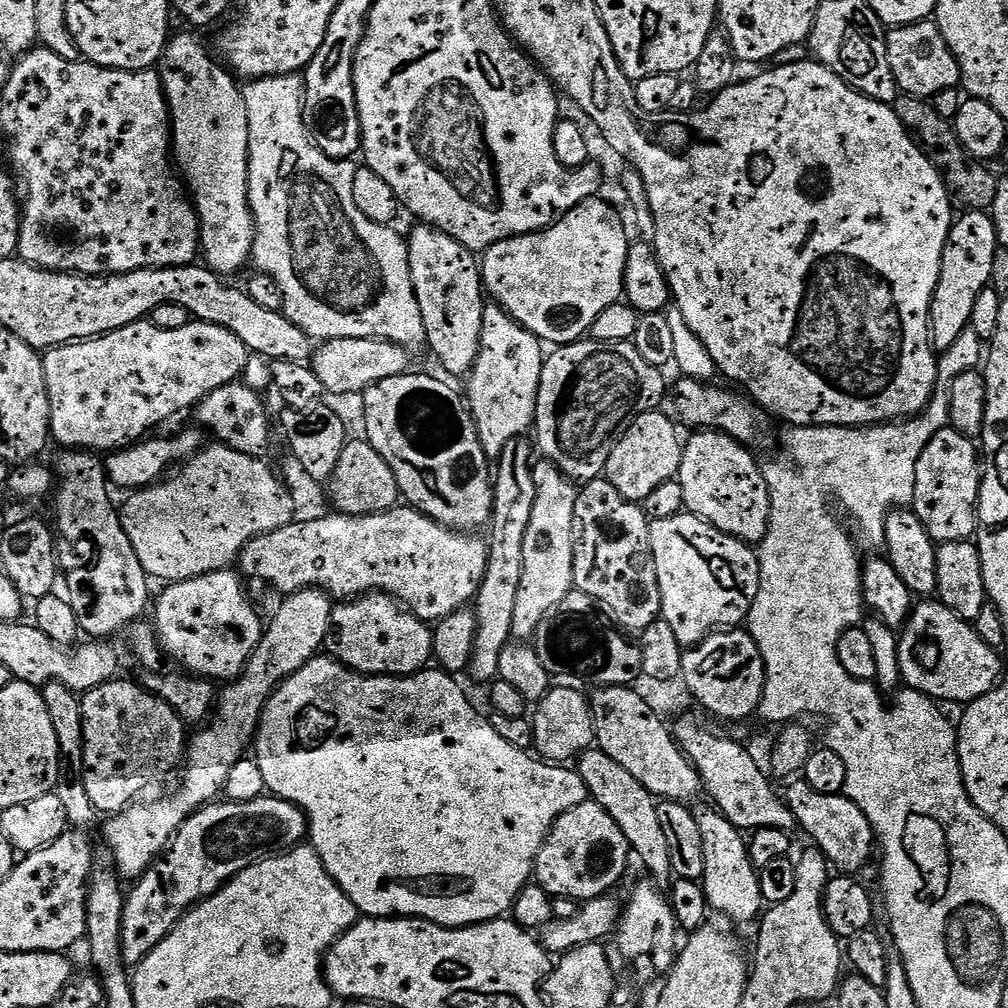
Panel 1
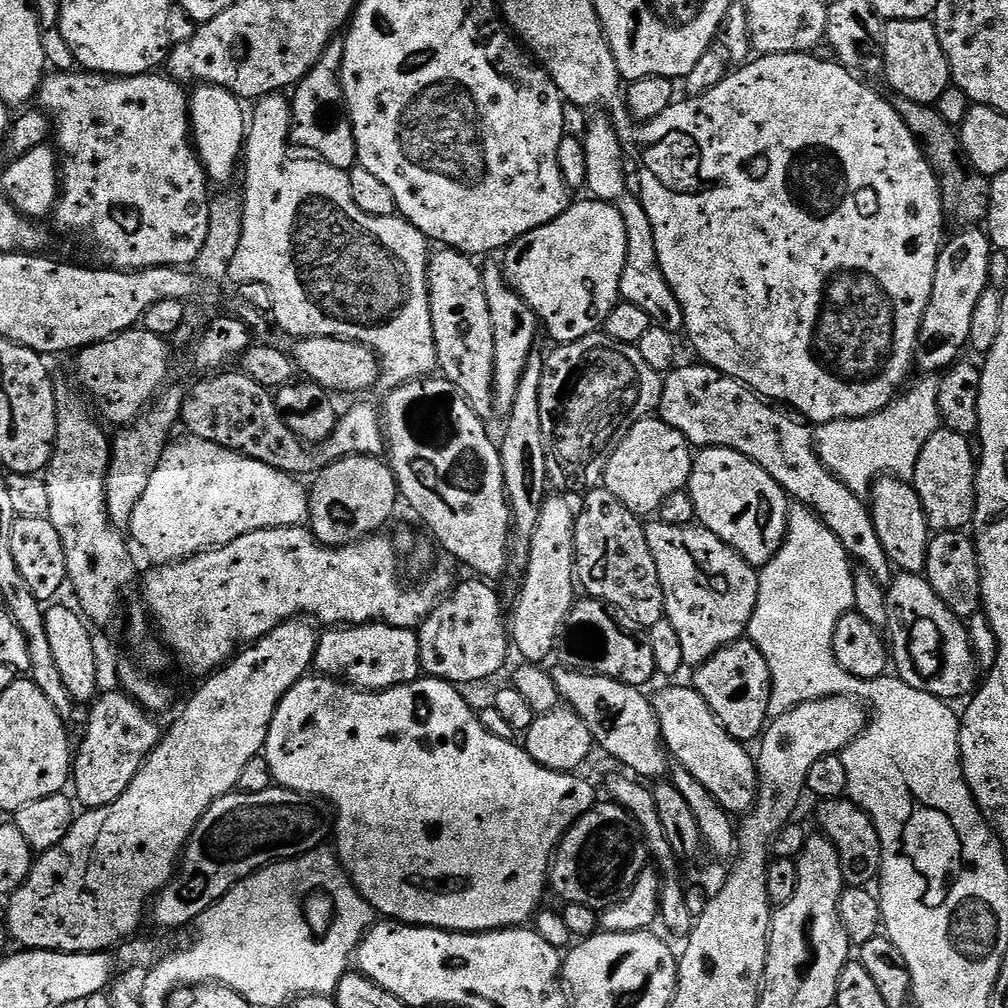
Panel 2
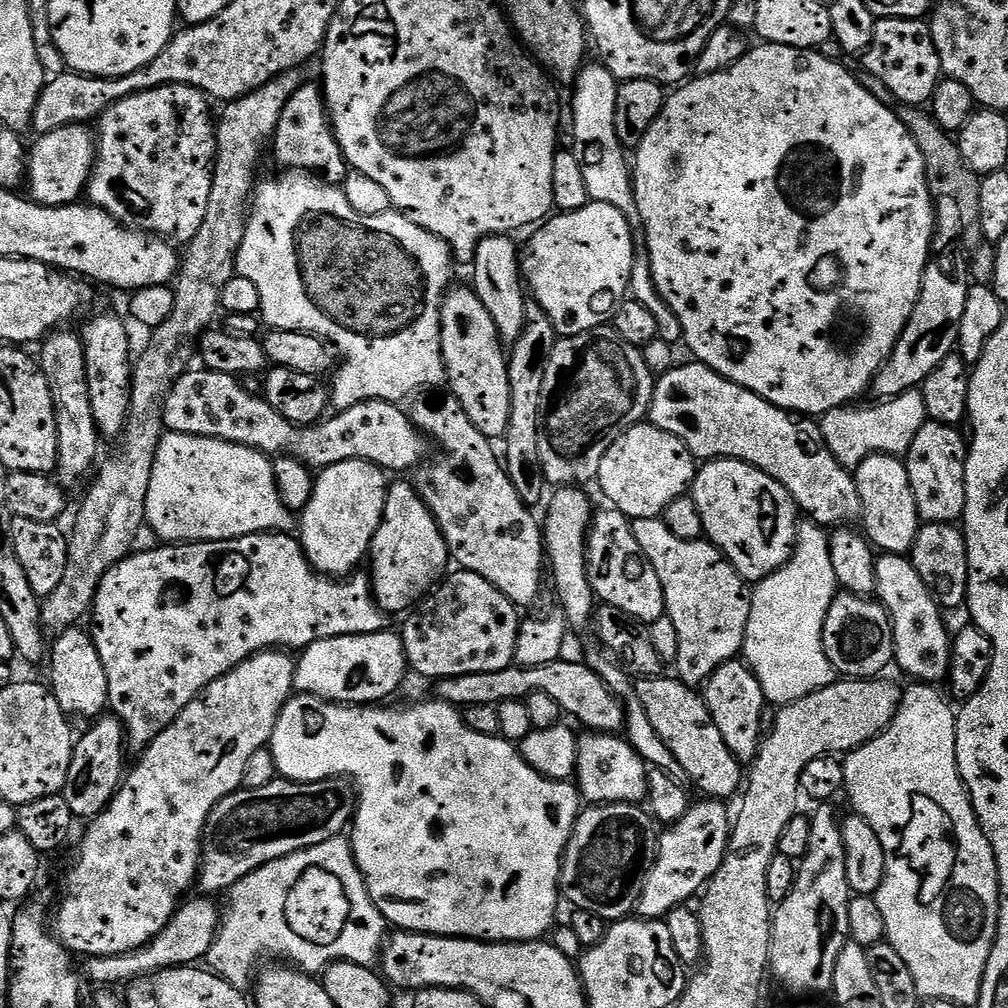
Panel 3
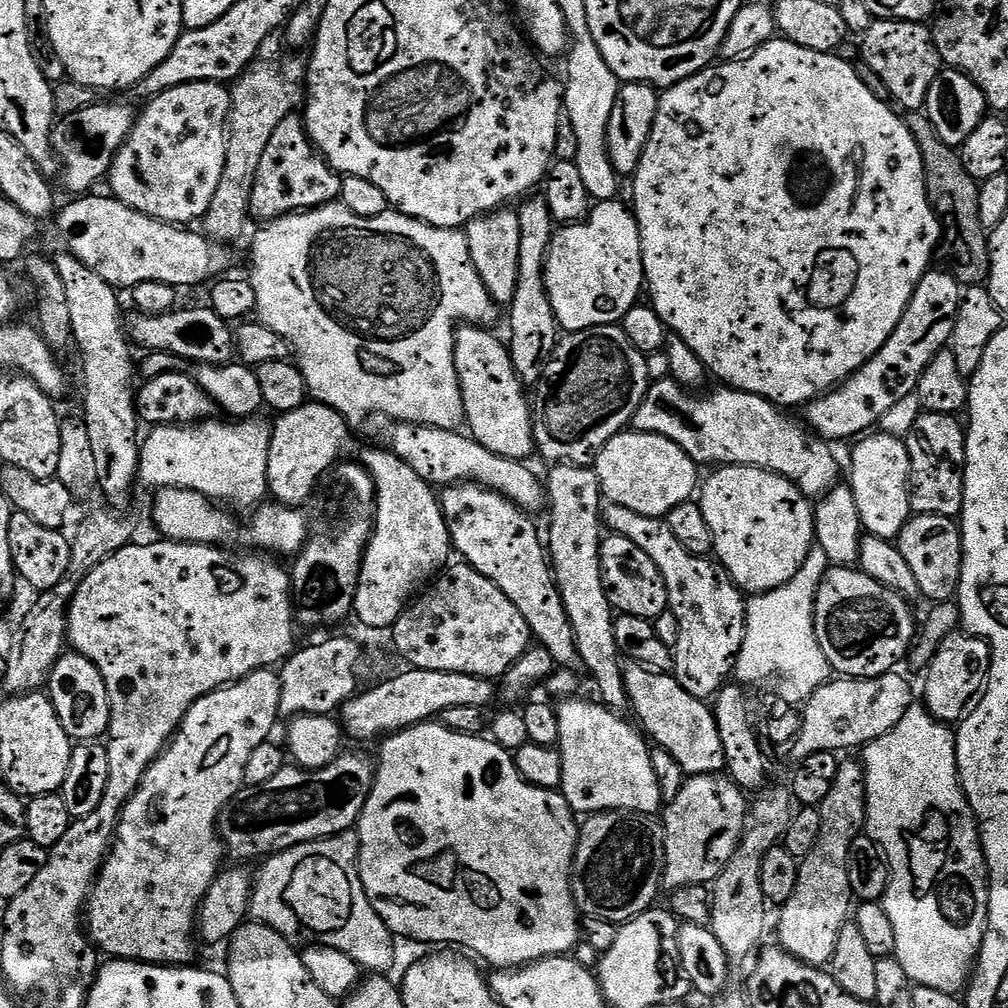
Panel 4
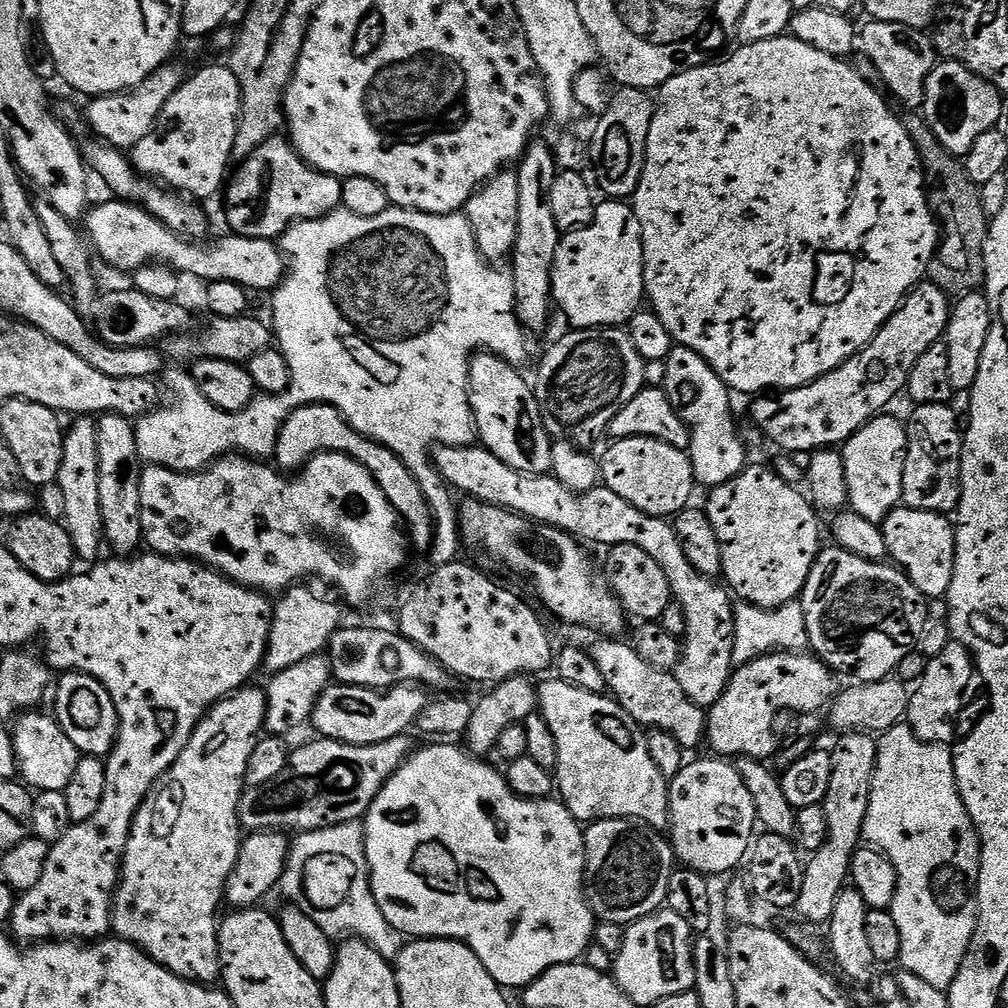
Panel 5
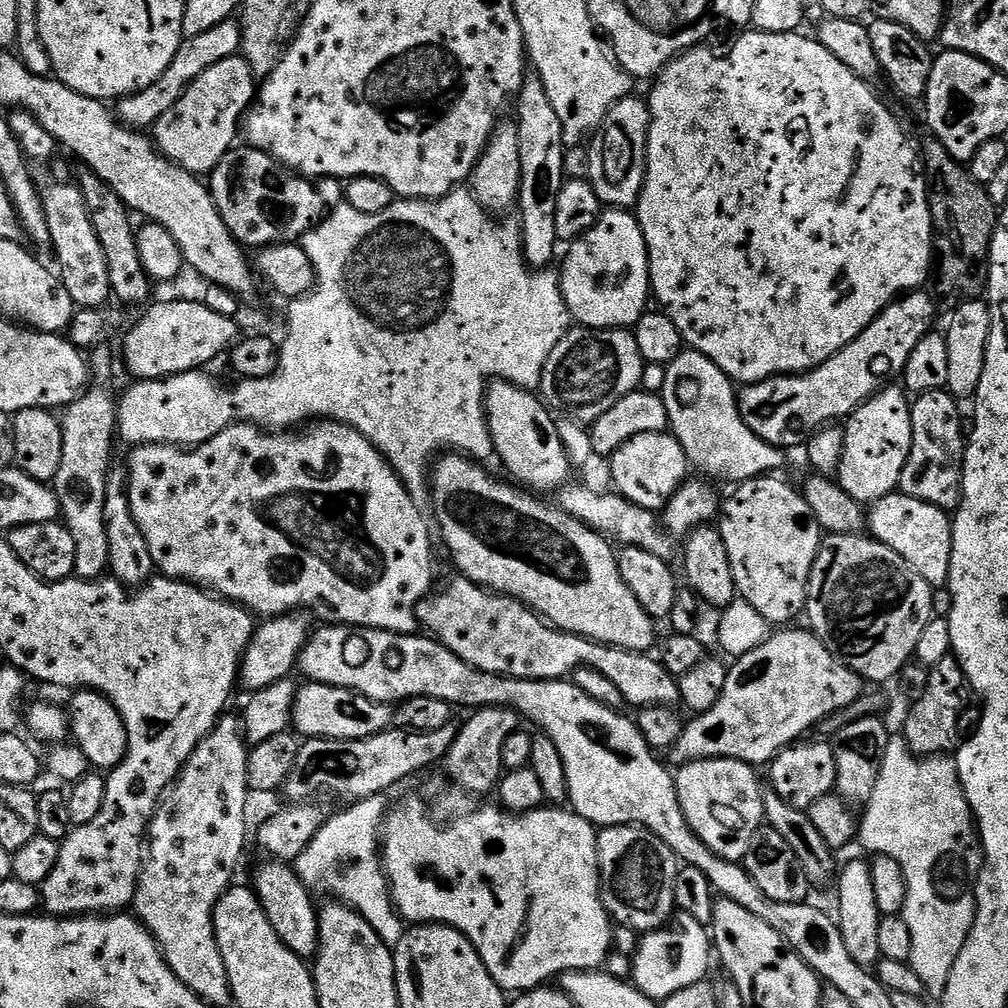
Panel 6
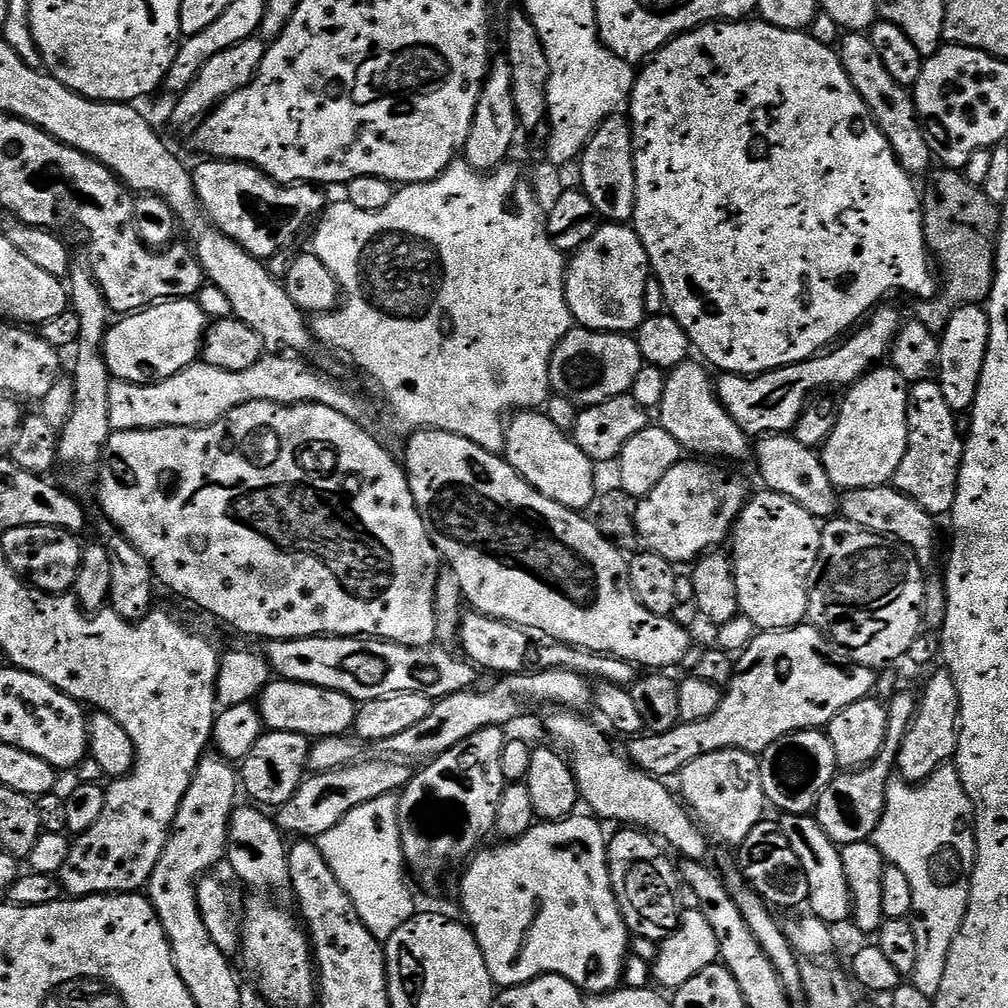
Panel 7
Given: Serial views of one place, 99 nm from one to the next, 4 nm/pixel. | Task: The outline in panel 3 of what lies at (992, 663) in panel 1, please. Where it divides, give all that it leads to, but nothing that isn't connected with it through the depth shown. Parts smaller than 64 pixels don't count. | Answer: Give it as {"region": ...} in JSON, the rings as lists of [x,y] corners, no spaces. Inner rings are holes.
{"region":[[[880,554],[876,557],[875,599],[883,604],[892,619],[892,641],[896,647],[895,667],[900,667],[911,679],[933,686],[949,679],[953,637],[944,625],[945,613],[933,596],[931,588],[922,582],[922,574],[914,570],[907,555]]]}

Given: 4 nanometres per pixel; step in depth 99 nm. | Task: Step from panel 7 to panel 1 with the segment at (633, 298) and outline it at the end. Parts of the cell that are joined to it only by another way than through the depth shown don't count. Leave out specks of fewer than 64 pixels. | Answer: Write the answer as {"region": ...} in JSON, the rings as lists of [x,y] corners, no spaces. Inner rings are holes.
{"region":[[[600,199],[584,200],[539,232],[512,236],[483,253],[482,279],[487,295],[545,345],[585,339],[598,314],[624,296],[630,237],[623,218]]]}

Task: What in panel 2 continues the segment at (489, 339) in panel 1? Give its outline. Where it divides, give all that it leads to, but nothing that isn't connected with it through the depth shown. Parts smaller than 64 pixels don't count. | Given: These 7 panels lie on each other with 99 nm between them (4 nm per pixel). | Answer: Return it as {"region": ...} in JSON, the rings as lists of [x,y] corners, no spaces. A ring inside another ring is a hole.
{"region":[[[485,263],[482,271],[486,306],[490,306],[490,326],[494,326],[492,403],[497,413],[507,414],[514,406],[514,394],[518,394],[518,382],[524,373],[528,356],[534,351],[535,344],[532,343],[536,340],[538,321],[528,303],[515,290],[508,287],[508,279],[504,277],[503,267],[499,263]]]}

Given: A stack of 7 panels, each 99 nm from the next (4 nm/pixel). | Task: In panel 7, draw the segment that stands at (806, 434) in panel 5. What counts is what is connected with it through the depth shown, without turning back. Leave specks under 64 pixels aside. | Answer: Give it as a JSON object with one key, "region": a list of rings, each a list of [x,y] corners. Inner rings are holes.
{"region":[[[877,307],[866,322],[859,325],[856,331],[860,332],[853,331],[843,343],[836,346],[841,348],[833,347],[810,360],[787,364],[785,368],[776,368],[772,372],[762,372],[753,377],[734,372],[723,373],[719,377],[721,380],[715,381],[715,392],[730,418],[752,438],[791,433],[806,405],[819,393],[816,392],[819,388],[843,389],[851,386],[877,367],[883,361],[880,360],[883,356],[885,359],[889,355],[892,343],[900,332],[902,317],[894,309],[884,307]]]}

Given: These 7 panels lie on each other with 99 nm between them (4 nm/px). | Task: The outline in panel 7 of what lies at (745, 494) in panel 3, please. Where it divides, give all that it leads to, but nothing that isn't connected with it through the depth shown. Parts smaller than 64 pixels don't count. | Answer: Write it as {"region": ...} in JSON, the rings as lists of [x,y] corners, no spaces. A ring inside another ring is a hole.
{"region":[[[760,490],[744,505],[742,514],[736,520],[734,535],[731,537],[730,555],[736,566],[740,610],[750,618],[757,629],[766,632],[781,632],[783,628],[795,628],[805,623],[808,615],[808,589],[820,557],[820,530],[822,524],[798,502],[777,492]]]}

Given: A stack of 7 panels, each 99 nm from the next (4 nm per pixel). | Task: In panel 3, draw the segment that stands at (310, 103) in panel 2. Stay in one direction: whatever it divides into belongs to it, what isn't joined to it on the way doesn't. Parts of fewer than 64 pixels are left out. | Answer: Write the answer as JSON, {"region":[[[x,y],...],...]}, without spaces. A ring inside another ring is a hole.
{"region":[[[301,83],[300,88],[288,99],[280,115],[276,127],[276,134],[270,141],[271,155],[276,155],[276,160],[281,164],[281,169],[293,172],[307,172],[325,184],[343,185],[350,171],[346,158],[342,154],[342,146],[332,129],[332,117],[328,115],[328,103],[324,100],[324,89],[319,83]]]}

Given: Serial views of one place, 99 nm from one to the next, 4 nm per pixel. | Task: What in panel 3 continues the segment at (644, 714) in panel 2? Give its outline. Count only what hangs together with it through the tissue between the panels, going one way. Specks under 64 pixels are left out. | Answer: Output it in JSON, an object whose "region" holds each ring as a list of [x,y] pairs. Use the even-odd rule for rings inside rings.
{"region":[[[561,658],[550,662],[546,666],[530,666],[522,668],[513,666],[494,670],[486,674],[462,674],[450,676],[435,685],[435,695],[441,700],[448,701],[457,709],[463,710],[470,706],[486,706],[494,704],[499,706],[507,700],[527,700],[530,694],[541,692],[550,694],[554,702],[558,702],[561,713],[565,717],[576,716],[580,724],[585,724],[585,729],[592,732],[607,732],[616,734],[624,727],[624,705],[617,696],[598,678],[598,674],[587,663],[575,664],[569,658]]]}

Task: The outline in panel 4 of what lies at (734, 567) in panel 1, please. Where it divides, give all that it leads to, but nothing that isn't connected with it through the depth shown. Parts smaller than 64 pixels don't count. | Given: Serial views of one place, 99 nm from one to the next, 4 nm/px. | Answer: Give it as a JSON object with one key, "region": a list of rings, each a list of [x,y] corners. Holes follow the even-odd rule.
{"region":[[[608,504],[603,509],[602,520],[609,533],[630,538],[630,542],[650,554],[654,566],[658,566],[662,582],[666,582],[669,609],[674,618],[678,618],[678,642],[672,653],[672,672],[686,694],[694,694],[694,698],[705,702],[711,701],[733,679],[736,671],[736,659],[742,650],[746,630],[745,593],[732,583],[728,571],[715,559],[690,554],[690,550],[686,550],[686,546],[674,538],[674,530],[670,530],[667,519],[634,514],[634,510],[626,510],[626,506]]]}

